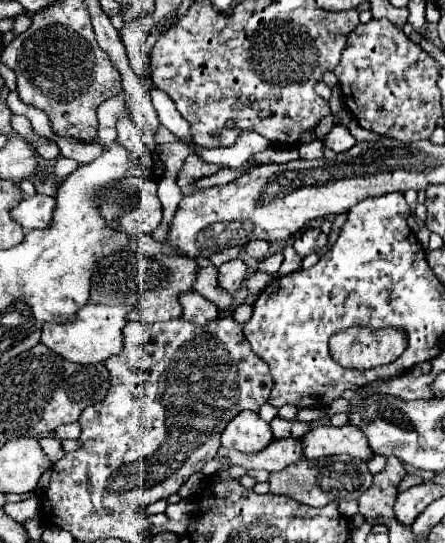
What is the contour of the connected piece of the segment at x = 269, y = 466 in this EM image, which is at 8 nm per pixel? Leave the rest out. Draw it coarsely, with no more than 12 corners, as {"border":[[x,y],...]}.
{"border":[[301,438],[273,440],[259,454],[221,448],[201,470],[211,476],[221,458],[267,472],[303,460]]}

